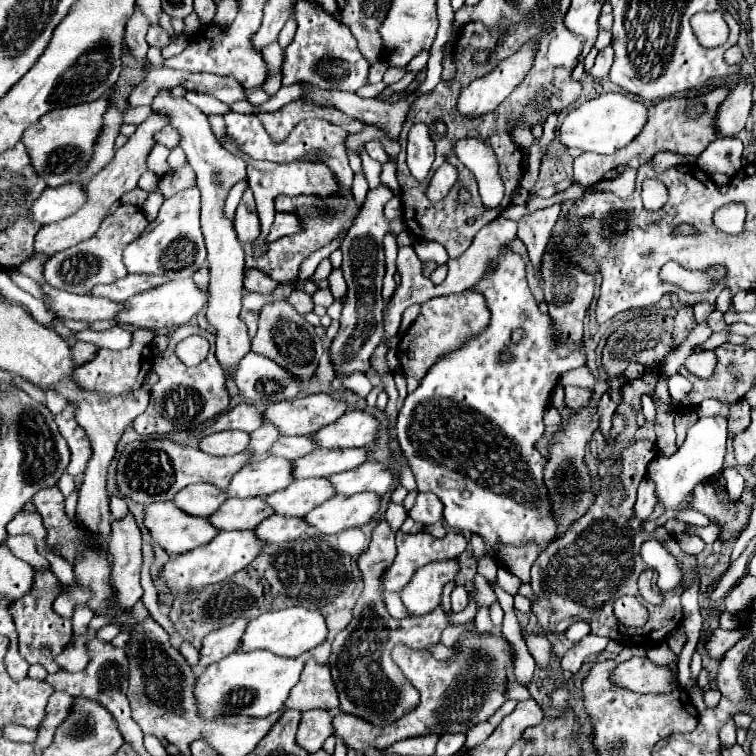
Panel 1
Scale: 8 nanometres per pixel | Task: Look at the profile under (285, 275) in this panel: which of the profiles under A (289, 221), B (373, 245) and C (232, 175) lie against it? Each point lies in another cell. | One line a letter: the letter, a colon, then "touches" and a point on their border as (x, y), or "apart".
A: touches (290, 234)
B: touches (354, 219)
C: touches (244, 257)

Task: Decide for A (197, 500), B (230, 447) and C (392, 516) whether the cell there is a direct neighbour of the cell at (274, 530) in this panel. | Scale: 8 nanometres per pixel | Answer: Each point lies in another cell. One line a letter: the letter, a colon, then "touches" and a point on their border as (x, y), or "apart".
A: apart
B: apart
C: apart

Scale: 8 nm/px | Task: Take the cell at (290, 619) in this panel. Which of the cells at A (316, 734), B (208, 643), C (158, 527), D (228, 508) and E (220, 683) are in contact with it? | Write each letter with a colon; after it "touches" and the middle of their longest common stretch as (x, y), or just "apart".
A: apart
B: touches (243, 635)
C: apart
D: apart
E: touches (268, 651)

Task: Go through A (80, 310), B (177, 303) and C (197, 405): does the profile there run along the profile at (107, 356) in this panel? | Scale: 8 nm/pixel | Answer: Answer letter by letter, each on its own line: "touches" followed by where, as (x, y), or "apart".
A: apart
B: touches (148, 329)
C: touches (152, 361)

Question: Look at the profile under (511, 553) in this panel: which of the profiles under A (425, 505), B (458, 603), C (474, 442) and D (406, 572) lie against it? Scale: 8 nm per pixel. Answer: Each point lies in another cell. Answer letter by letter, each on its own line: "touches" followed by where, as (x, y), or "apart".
A: apart
B: apart
C: touches (517, 545)
D: apart

